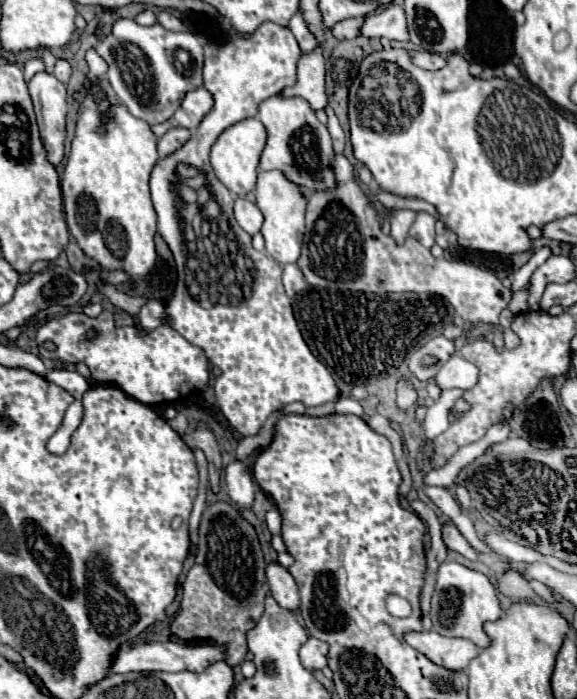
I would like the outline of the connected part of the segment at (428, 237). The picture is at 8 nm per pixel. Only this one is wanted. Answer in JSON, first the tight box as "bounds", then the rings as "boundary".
{"bounds":[410,212,436,248],"boundary":[[[418,212],[416,222],[412,224],[410,236],[416,238],[422,246],[432,248],[432,244],[434,244],[434,236],[436,236],[436,232],[434,232],[434,216],[428,214],[428,212]]]}

